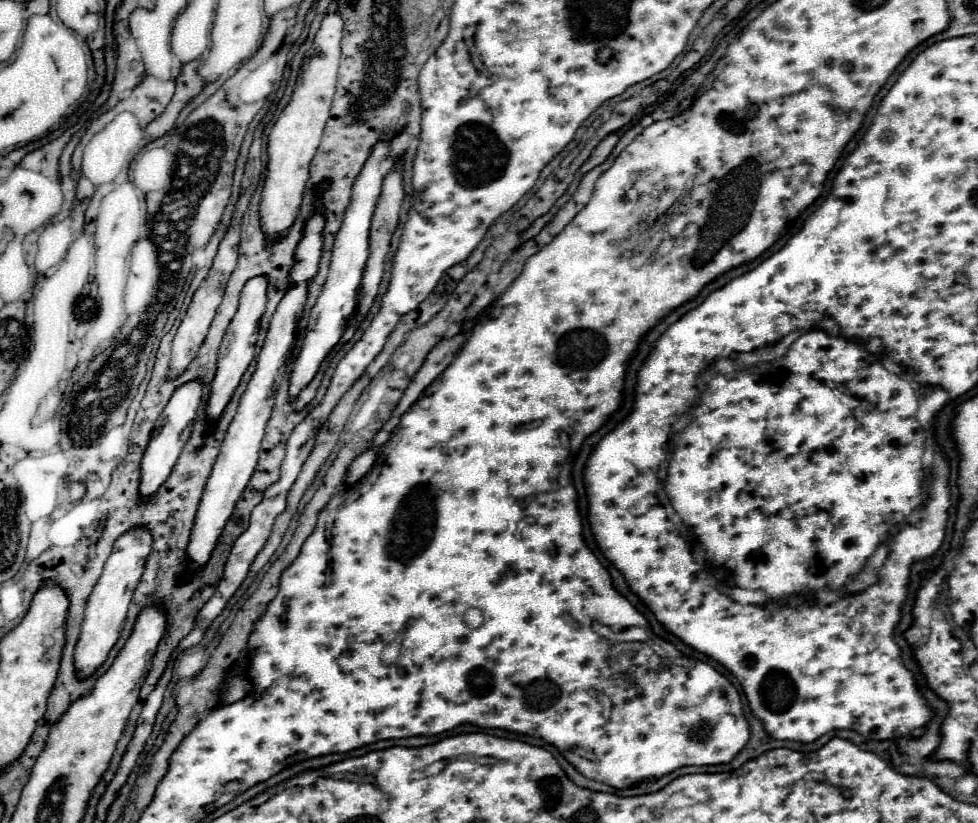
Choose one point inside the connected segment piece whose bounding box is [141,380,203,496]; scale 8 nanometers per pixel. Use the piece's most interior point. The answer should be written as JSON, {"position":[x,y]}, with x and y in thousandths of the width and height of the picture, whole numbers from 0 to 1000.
{"position":[177,520]}

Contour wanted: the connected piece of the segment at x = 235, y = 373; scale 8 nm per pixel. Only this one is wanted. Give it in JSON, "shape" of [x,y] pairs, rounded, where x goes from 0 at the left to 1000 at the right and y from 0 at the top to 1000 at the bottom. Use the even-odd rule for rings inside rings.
{"shape":[[[271,333],[259,335],[248,348],[244,374],[242,374],[242,379],[240,379],[240,384],[238,384],[238,389],[236,389],[232,403],[230,403],[226,423],[224,423],[224,447],[222,447],[220,462],[216,467],[216,479],[214,479],[214,491],[212,491],[212,508],[216,513],[220,513],[222,505],[226,505],[230,491],[236,486],[236,479],[244,469],[244,462],[246,462],[248,452],[253,450],[255,440],[259,437],[265,389],[267,389],[267,384],[271,379],[271,369],[273,369],[273,348],[275,348],[275,338]]]}

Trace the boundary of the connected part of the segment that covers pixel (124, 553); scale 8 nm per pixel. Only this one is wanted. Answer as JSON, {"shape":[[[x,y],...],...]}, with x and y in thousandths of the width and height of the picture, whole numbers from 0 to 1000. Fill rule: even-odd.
{"shape":[[[134,639],[128,649],[124,649],[118,656],[116,671],[107,683],[105,697],[91,724],[83,770],[81,770],[81,780],[77,787],[77,807],[79,807],[79,817],[83,817],[83,821],[95,819],[107,804],[111,790],[120,780],[122,768],[124,768],[124,758],[126,758],[128,746],[130,746],[130,736],[136,727],[136,719],[138,719],[138,714],[144,705],[146,690],[148,690],[148,680],[154,671],[154,659],[156,659],[154,646],[148,639]]]}

